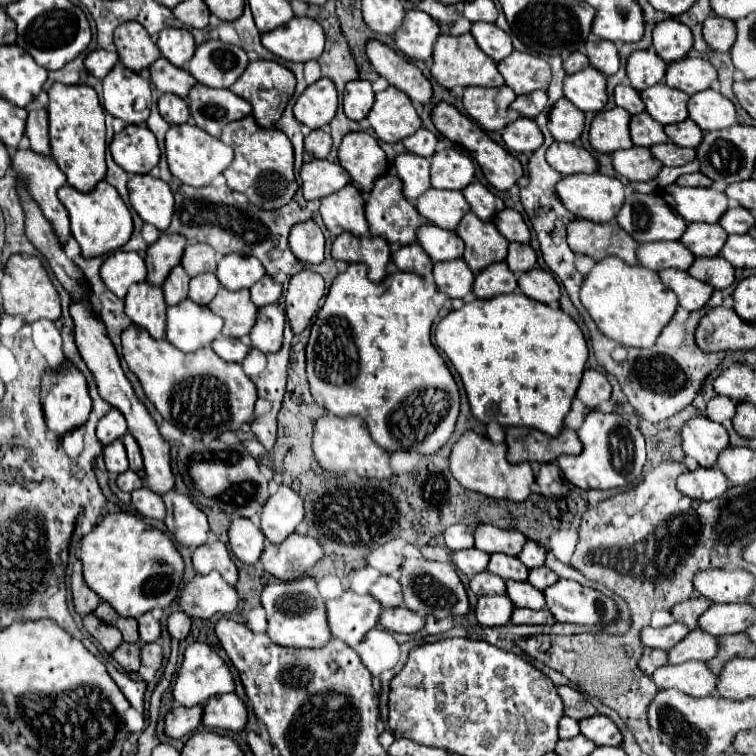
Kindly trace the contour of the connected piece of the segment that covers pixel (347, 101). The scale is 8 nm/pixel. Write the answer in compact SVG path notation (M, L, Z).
M352 80L346 84L342 106L344 106L344 114L350 120L358 122L358 120L366 118L372 104L374 104L374 92L372 92L372 84L368 80Z

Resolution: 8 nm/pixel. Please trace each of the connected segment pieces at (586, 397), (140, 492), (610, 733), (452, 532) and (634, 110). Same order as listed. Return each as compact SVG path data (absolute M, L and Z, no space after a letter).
M588 368L584 372L584 378L580 382L576 398L582 400L582 404L588 410L596 410L600 404L610 400L610 392L612 392L612 386L606 380L606 376L602 372L596 372L596 370Z
M142 486L132 492L132 506L146 518L164 520L164 502L162 496L152 492L150 488Z
M596 714L592 718L580 720L578 724L580 724L580 734L586 736L588 740L592 740L596 746L620 746L620 742L622 742L620 730L606 716Z
M452 524L452 526L448 526L444 530L444 540L446 540L446 546L452 552L474 546L474 536L472 536L472 532L470 532L470 528L466 524Z
M618 84L614 88L614 100L620 108L628 110L630 114L640 114L644 112L644 102L640 100L640 94L632 88L632 86L626 86L626 84Z

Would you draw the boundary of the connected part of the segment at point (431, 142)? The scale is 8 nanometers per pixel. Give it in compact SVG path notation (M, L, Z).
M420 128L416 134L412 134L410 138L402 140L402 144L406 146L408 152L424 156L424 158L430 158L434 154L436 142L438 142L436 136L430 130L426 130L426 128Z

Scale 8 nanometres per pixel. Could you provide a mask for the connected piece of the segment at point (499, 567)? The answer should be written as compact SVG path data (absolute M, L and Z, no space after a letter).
M490 554L490 564L488 570L504 580L520 580L524 582L528 578L528 568L518 562L516 556L508 554Z

